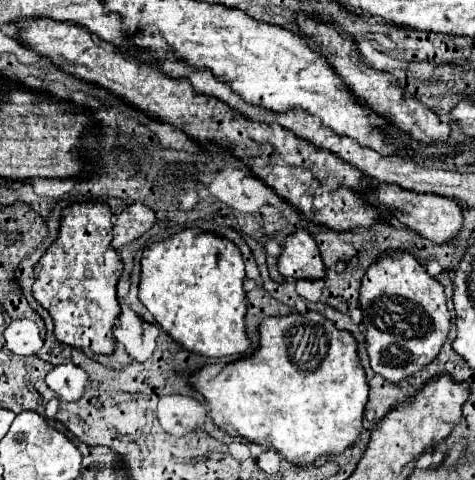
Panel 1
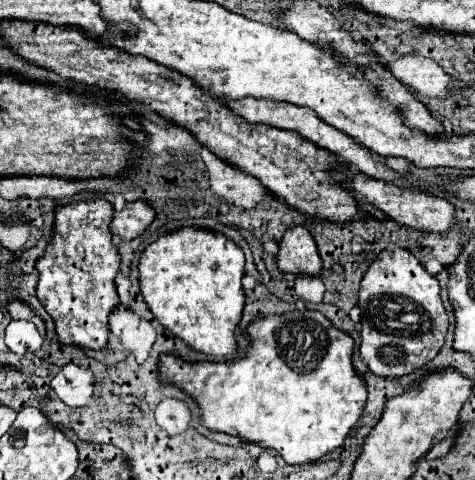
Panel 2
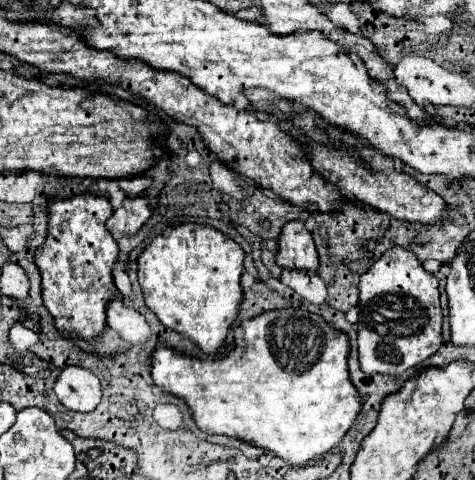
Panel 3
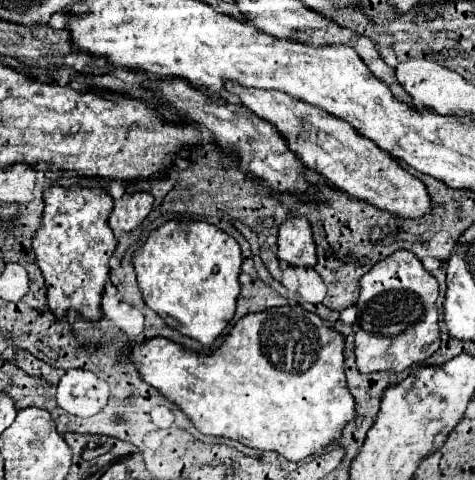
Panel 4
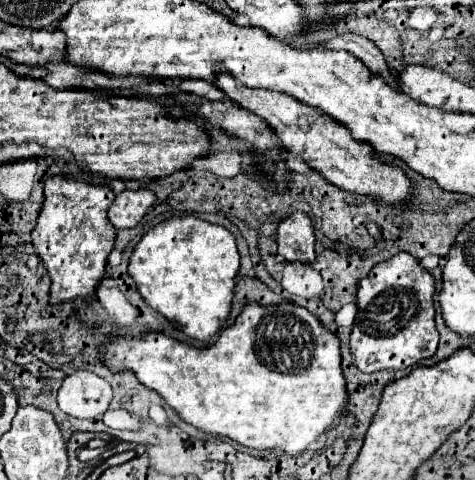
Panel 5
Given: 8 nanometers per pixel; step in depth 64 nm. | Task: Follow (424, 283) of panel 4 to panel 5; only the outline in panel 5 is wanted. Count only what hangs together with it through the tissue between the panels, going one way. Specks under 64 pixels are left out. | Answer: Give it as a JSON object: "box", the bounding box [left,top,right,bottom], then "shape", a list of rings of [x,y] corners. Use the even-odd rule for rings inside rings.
{"box":[350,252,438,374],"shape":[[[406,252],[370,270],[358,286],[358,316],[350,336],[350,350],[358,370],[368,374],[378,370],[404,370],[436,354],[438,330],[434,324],[434,290],[432,274]]]}

